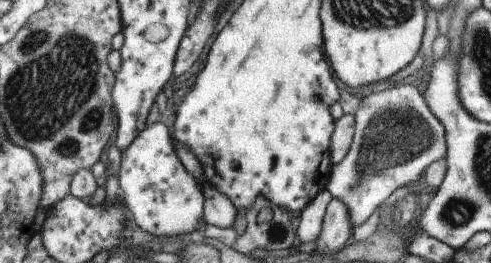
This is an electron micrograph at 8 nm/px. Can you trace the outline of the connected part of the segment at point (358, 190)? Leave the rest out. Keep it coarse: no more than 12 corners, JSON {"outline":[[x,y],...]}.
{"outline":[[414,86],[362,99],[327,183],[354,226],[446,159]]}

